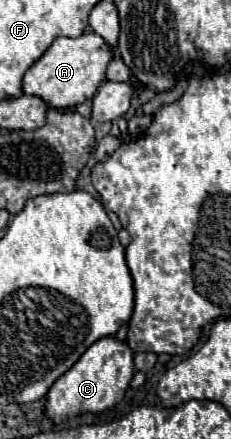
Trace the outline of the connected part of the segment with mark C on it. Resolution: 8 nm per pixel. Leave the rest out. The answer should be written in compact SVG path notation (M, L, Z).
M101 337L99 341L95 341L79 357L79 361L67 373L63 373L49 389L47 415L53 421L61 421L65 417L73 417L87 411L105 411L117 405L123 399L125 389L133 379L133 373L135 373L133 357L135 353L127 345L127 341L119 341L115 337Z

